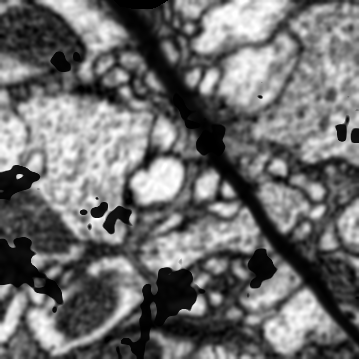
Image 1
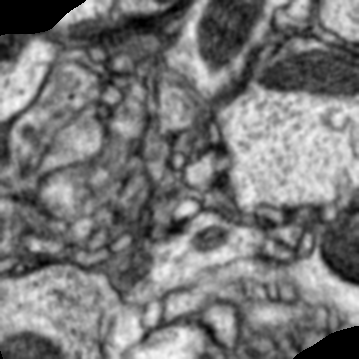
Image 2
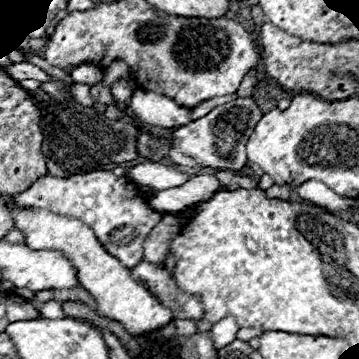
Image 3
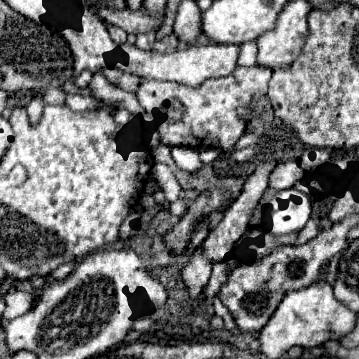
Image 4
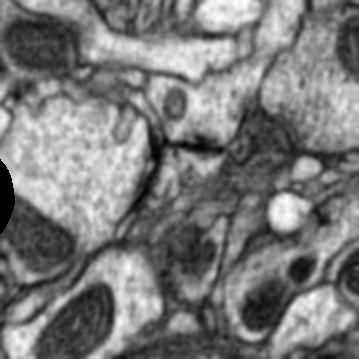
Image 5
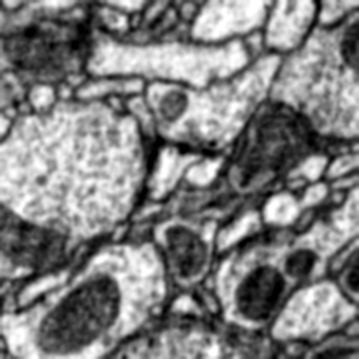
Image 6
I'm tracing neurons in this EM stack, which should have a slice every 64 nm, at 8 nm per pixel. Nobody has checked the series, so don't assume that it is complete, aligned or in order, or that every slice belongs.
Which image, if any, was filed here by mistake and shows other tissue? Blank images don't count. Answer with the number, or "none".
none

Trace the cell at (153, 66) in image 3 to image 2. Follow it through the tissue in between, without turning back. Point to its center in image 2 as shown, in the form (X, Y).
(69, 88)

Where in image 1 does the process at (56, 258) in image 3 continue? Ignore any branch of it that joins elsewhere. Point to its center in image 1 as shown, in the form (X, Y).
(245, 20)

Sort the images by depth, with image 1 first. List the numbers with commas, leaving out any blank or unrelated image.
1, 2, 4, 5, 6, 3

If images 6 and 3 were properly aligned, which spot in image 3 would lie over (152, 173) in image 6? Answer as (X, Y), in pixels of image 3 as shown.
(200, 199)

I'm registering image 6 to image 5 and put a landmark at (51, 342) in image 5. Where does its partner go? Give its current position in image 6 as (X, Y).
(52, 331)

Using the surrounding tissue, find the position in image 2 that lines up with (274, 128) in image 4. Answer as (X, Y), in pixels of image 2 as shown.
(103, 268)

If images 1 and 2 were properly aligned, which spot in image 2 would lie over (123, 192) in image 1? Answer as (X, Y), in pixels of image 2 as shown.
(233, 149)

